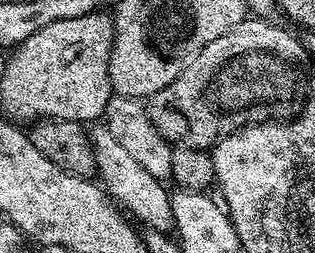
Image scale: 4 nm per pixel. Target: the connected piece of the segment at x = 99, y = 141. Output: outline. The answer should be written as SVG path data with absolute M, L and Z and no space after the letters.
M97 127L89 132L89 140L95 150L97 176L109 183L109 188L107 186L108 195L134 221L142 220L146 224L146 229L168 233L173 228L173 201L170 189L165 189L166 185L162 181L147 174L147 170L143 170L143 166L139 166L139 162L135 162L135 158L131 158L131 154L127 154L127 150L123 150L123 146L119 146L115 134L111 134L108 128Z

